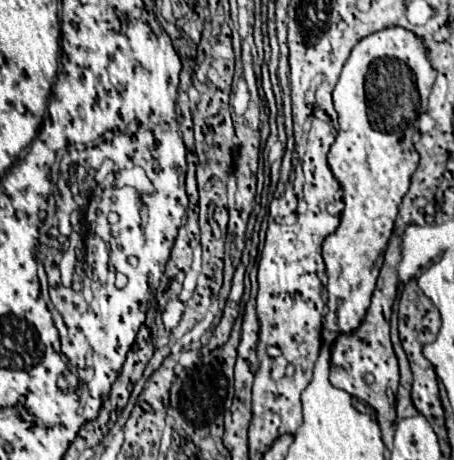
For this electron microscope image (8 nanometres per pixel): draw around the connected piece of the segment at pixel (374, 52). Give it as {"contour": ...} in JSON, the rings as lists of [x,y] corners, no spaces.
{"contour":[[[387,28],[387,30],[375,32],[375,34],[367,36],[367,38],[363,38],[363,40],[351,50],[351,56],[349,56],[349,60],[345,62],[343,72],[341,72],[341,78],[339,78],[335,90],[333,90],[333,104],[335,104],[335,110],[337,110],[337,114],[339,114],[339,134],[337,134],[337,138],[335,138],[335,142],[333,142],[331,150],[329,150],[329,154],[327,154],[327,162],[329,162],[329,166],[331,166],[333,174],[335,174],[335,178],[339,180],[339,184],[341,184],[341,188],[343,188],[343,192],[345,192],[345,194],[343,194],[345,208],[343,208],[343,212],[341,212],[341,224],[339,224],[339,228],[337,228],[333,234],[329,234],[329,236],[325,238],[325,242],[323,242],[323,260],[325,260],[325,266],[327,266],[327,278],[329,278],[329,280],[327,280],[327,308],[329,308],[329,312],[325,314],[325,328],[331,330],[331,332],[335,332],[335,334],[351,334],[351,332],[355,332],[355,328],[359,328],[359,324],[363,322],[363,316],[367,314],[367,308],[369,308],[369,304],[371,304],[371,294],[373,294],[373,290],[375,290],[375,282],[377,282],[377,276],[379,276],[379,270],[381,270],[381,264],[383,264],[383,252],[385,252],[387,242],[389,242],[391,232],[393,232],[393,222],[395,222],[395,218],[397,218],[397,208],[399,208],[399,204],[401,204],[401,198],[407,194],[407,190],[409,190],[409,178],[411,178],[411,174],[415,172],[415,168],[417,168],[417,164],[419,164],[419,154],[417,154],[417,150],[413,148],[411,138],[413,138],[413,132],[415,132],[415,120],[419,118],[419,104],[423,104],[423,100],[429,98],[429,92],[431,92],[431,88],[433,88],[433,82],[435,82],[435,70],[431,68],[431,64],[429,64],[429,60],[427,60],[427,50],[423,48],[421,40],[419,40],[415,34],[411,34],[409,30],[403,30],[403,28]]]}

